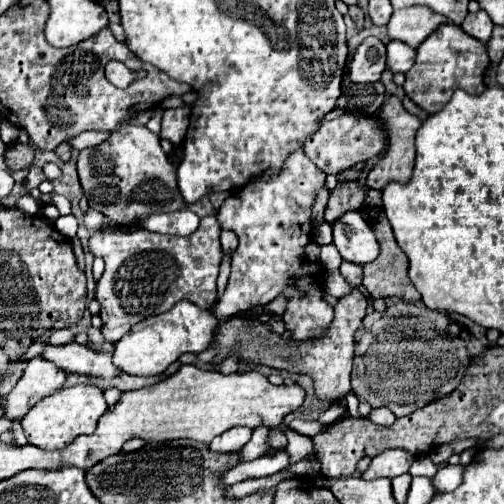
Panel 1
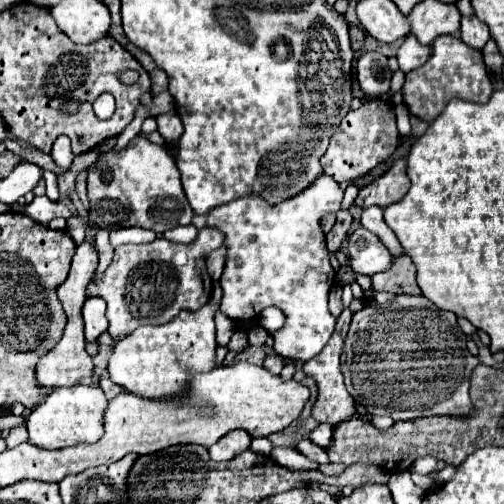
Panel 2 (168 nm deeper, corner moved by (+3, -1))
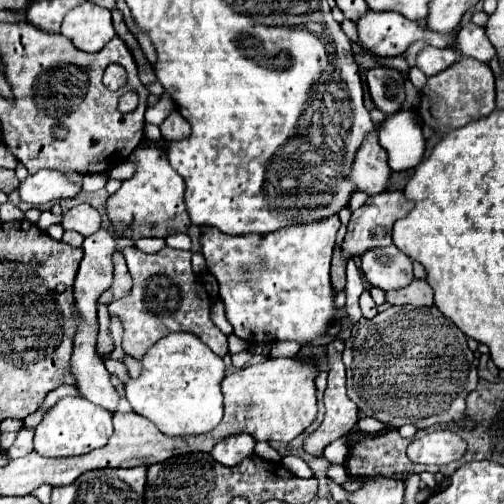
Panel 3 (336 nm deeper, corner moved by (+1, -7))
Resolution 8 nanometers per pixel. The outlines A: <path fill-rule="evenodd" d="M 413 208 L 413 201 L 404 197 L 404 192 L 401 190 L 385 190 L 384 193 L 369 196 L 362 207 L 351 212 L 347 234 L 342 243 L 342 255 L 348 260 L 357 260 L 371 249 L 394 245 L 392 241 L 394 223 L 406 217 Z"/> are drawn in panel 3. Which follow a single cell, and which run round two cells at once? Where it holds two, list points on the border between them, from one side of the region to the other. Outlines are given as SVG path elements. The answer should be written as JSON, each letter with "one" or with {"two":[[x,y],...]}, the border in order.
{"A":"one"}

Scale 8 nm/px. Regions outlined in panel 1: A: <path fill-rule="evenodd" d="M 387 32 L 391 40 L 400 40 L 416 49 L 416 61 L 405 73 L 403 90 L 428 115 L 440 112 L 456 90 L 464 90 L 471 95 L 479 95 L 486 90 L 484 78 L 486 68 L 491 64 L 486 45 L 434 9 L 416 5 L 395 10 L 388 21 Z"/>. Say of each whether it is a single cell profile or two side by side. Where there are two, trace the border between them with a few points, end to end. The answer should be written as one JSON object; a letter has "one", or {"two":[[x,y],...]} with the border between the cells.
{"A":{"two":[[449,21],[440,24],[417,49]]}}

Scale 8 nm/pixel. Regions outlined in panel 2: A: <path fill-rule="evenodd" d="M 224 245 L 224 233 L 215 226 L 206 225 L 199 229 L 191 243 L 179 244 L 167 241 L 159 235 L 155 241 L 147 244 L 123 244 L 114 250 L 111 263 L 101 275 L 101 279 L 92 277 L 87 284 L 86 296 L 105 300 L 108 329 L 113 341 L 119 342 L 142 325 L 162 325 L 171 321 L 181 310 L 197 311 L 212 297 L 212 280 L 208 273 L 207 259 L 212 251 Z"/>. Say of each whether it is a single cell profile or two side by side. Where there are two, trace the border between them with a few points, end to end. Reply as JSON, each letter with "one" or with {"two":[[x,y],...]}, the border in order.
{"A":"one"}

